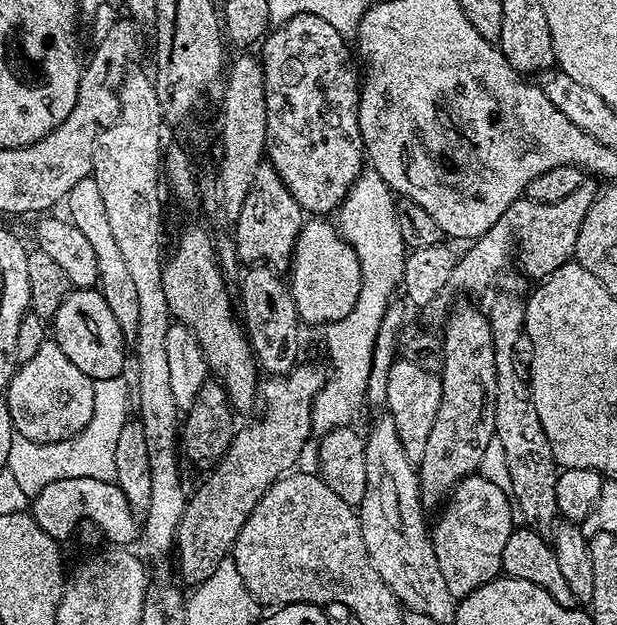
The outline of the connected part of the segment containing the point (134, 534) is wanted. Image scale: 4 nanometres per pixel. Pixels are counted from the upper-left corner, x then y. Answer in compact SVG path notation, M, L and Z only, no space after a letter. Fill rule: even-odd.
M65 478L64 480L56 480L52 484L48 484L43 490L33 495L34 510L32 509L32 517L36 524L48 532L48 536L59 540L65 540L82 521L91 522L92 525L98 526L98 530L107 538L107 543L113 544L118 548L133 547L133 542L137 543L140 538L140 522L129 507L128 499L124 496L124 492L115 481L105 482L104 480L96 480L95 478Z

